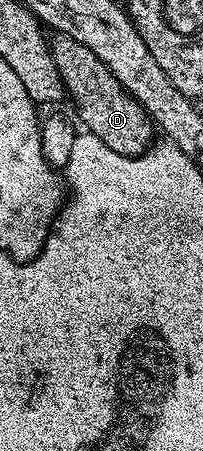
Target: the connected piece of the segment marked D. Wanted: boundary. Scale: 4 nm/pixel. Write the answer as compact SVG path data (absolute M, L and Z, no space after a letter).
M55 34L48 46L62 77L65 92L74 98L78 115L86 122L85 130L89 134L100 137L100 141L121 155L140 155L151 146L156 128L150 116L126 92L124 85L120 85L108 65L104 65L104 61L100 61L100 57L88 49L88 45L80 45L67 35Z

